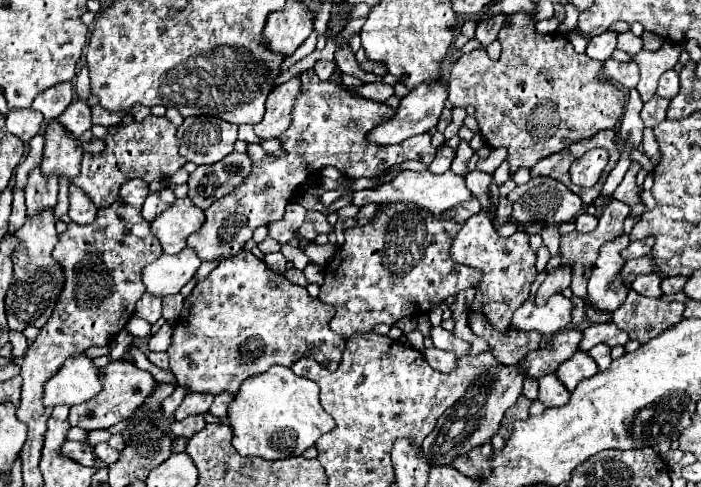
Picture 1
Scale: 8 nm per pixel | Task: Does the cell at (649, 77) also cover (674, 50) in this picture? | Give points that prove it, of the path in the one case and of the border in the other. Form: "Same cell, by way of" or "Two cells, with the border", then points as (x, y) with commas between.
Same cell, by way of (652, 67)

